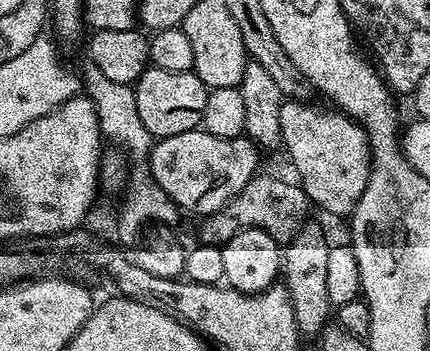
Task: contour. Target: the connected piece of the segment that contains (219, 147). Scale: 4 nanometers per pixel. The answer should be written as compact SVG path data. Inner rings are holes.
M204 129L188 131L187 133L175 133L166 139L157 139L147 160L149 174L158 187L167 193L172 203L176 203L182 212L194 211L197 217L213 215L217 210L243 189L243 185L253 183L253 174L257 171L257 162L260 161L262 152L256 143L248 137L240 139L228 139L227 137L215 137Z

